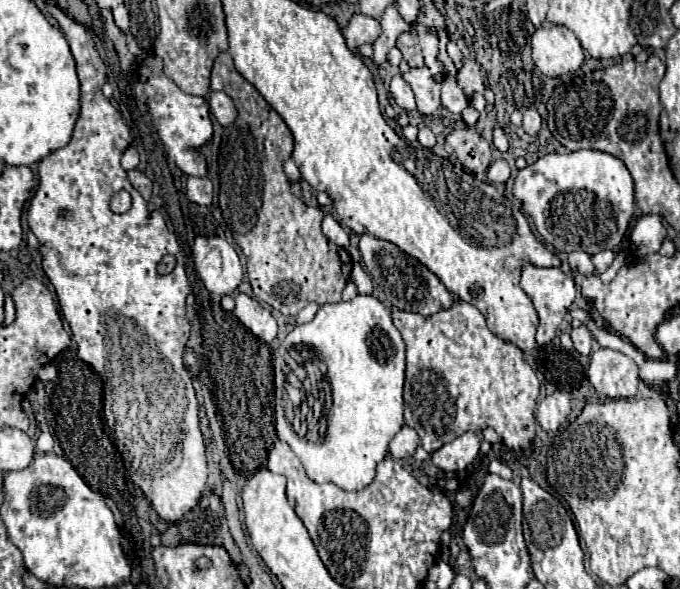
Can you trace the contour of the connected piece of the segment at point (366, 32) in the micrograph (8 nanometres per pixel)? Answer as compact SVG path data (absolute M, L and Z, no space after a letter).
M355 13L345 29L345 41L349 49L357 49L363 43L375 43L377 37L381 35L381 25L377 19L363 15L363 13Z

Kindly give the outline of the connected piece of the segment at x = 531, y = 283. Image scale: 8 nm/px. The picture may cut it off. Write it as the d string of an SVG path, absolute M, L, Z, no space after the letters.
M527 263L521 269L521 281L519 281L521 289L529 295L529 299L533 301L537 313L539 313L539 327L537 327L537 345L539 347L547 347L555 335L557 329L565 317L565 313L569 311L569 305L575 301L577 289L573 283L573 277L569 277L567 273L563 273L559 267L535 267L531 263Z

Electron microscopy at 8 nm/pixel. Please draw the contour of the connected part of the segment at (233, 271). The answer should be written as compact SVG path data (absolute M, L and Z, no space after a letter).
M197 237L193 245L193 259L207 291L215 295L231 295L239 287L243 267L235 247L225 239Z

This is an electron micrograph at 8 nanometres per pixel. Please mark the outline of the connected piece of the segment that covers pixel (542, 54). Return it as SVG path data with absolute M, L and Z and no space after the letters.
M545 23L531 35L531 49L535 65L547 77L577 71L583 65L583 47L579 39L563 25Z

